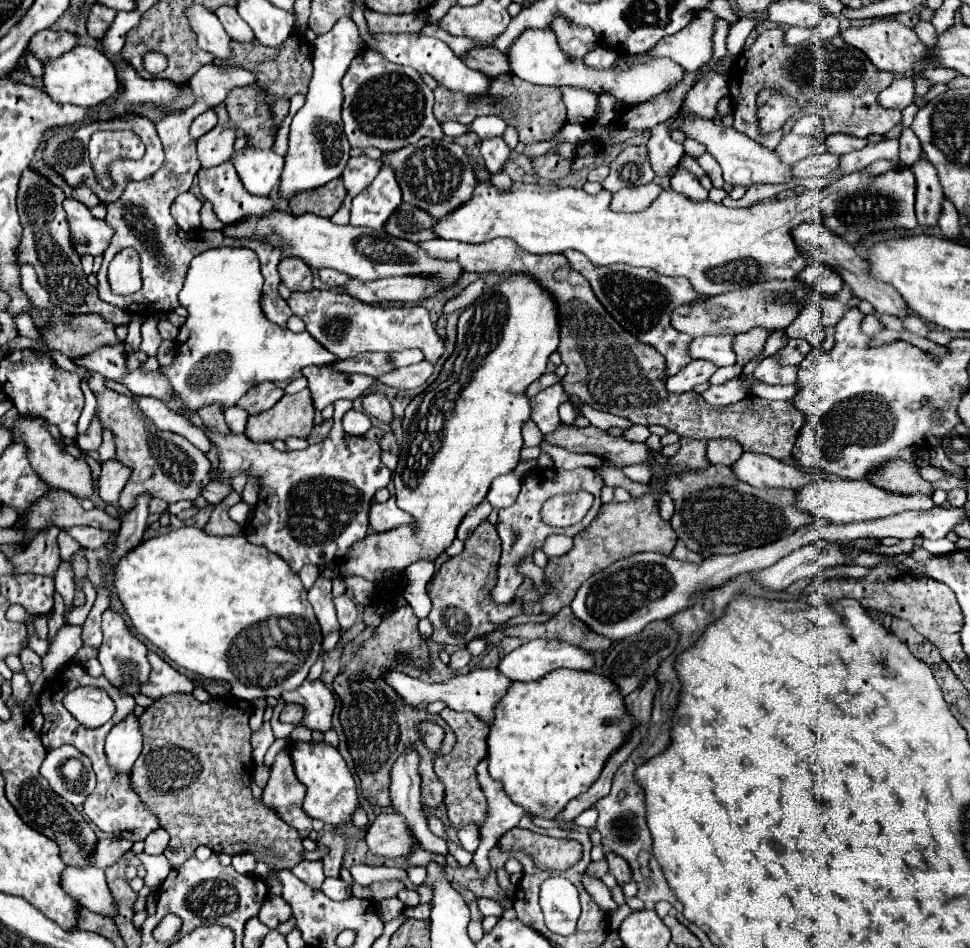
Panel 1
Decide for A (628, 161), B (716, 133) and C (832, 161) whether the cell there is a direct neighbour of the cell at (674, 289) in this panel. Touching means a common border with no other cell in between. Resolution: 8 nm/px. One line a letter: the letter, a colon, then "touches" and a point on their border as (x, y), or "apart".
A: apart
B: apart
C: apart

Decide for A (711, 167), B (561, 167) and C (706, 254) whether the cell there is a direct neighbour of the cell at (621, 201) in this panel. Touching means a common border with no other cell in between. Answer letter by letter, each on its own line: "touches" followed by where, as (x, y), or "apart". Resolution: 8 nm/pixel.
A: apart
B: apart
C: touches (635, 211)

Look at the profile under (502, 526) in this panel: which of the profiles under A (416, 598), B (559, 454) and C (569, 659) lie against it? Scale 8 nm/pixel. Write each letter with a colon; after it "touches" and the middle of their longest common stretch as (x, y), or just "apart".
A: apart
B: touches (573, 469)
C: apart

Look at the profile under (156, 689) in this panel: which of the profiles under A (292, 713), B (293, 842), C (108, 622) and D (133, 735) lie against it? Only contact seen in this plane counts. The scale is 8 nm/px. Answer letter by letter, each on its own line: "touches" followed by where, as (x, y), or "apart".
A: apart
B: touches (171, 693)
C: touches (149, 673)
D: apart

